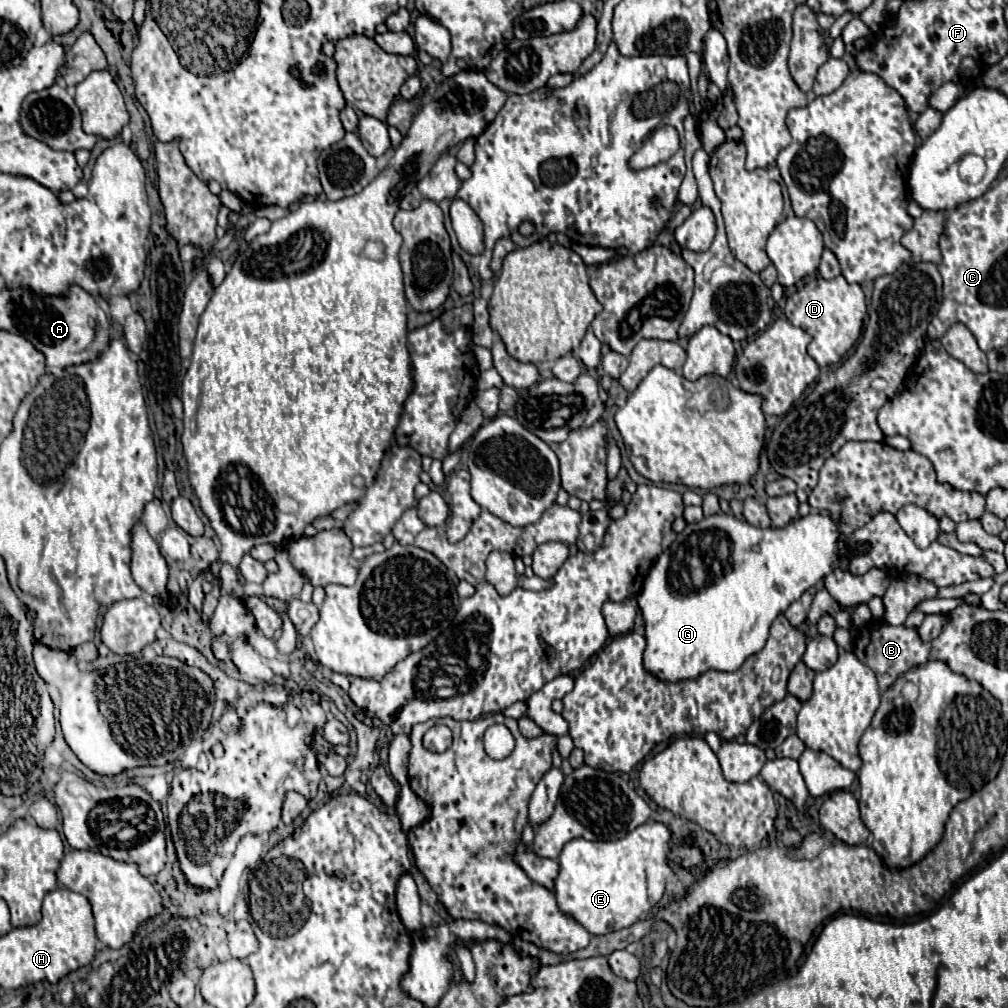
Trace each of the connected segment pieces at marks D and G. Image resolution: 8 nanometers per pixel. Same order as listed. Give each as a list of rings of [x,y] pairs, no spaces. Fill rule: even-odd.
[[[816,276],[806,282],[802,290],[796,290],[792,296],[788,296],[784,314],[790,324],[800,326],[812,336],[812,342],[808,344],[808,354],[816,360],[820,368],[826,368],[840,362],[840,358],[860,338],[862,322],[866,316],[866,298],[858,284],[848,284],[842,276],[836,276],[832,280]]]
[[[812,512],[806,518],[790,522],[786,528],[770,526],[766,530],[740,522],[728,514],[714,514],[696,524],[688,524],[670,548],[656,558],[636,598],[644,618],[644,668],[664,682],[692,680],[708,670],[738,670],[748,656],[764,648],[774,618],[840,566],[848,554],[848,546],[840,538],[838,526],[828,512]],[[722,536],[726,536],[730,544],[726,560],[718,558]]]

